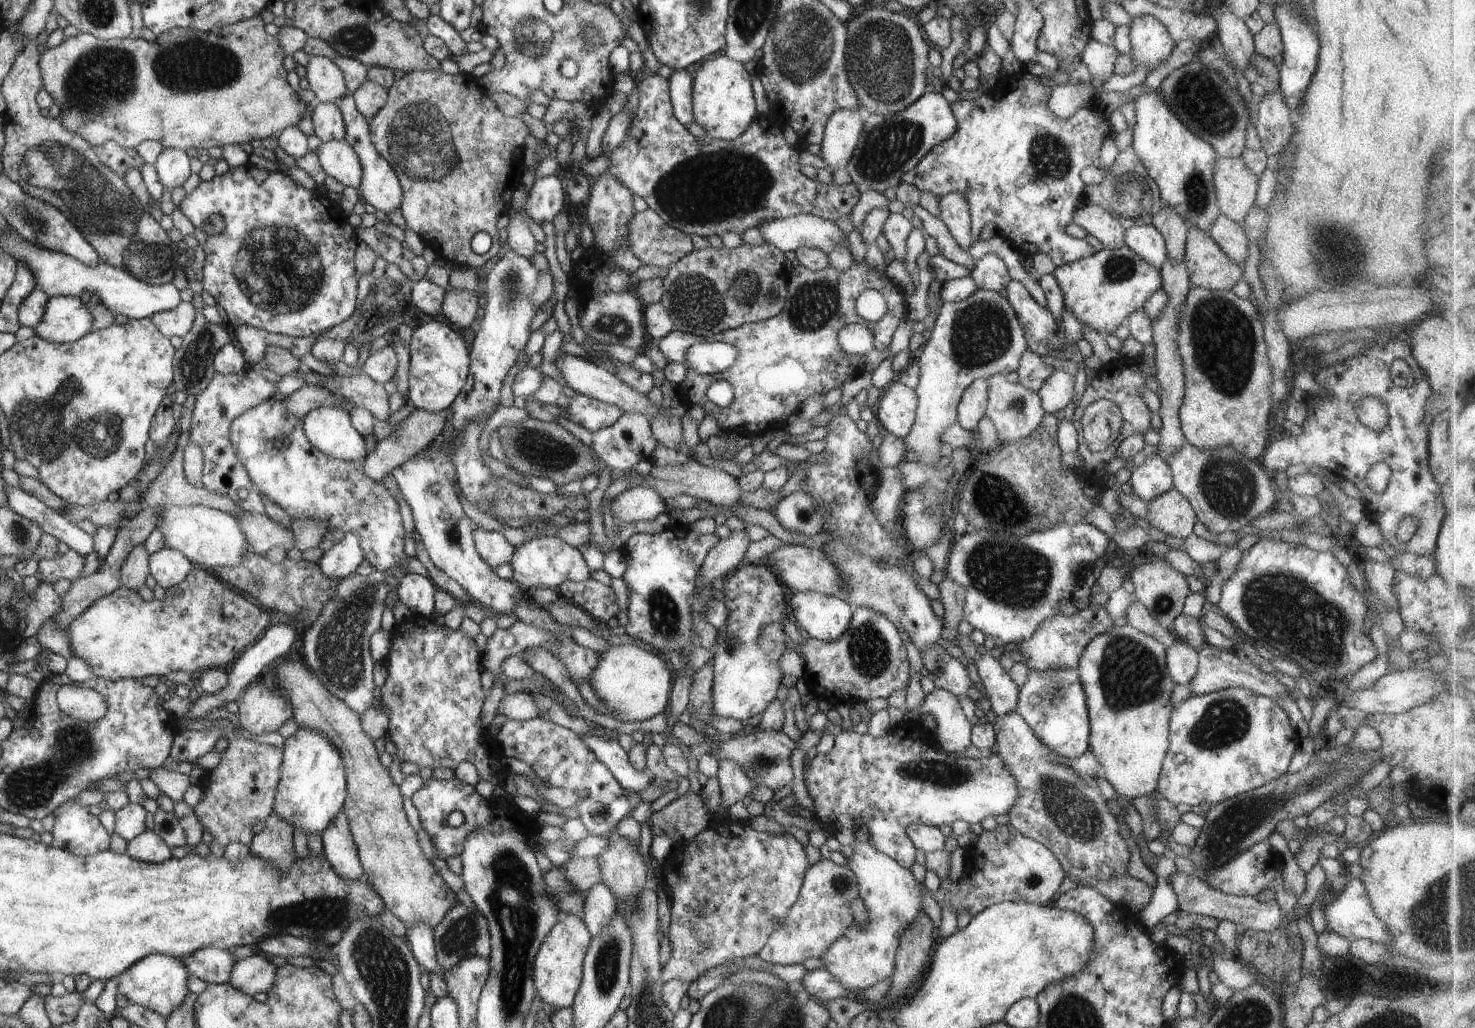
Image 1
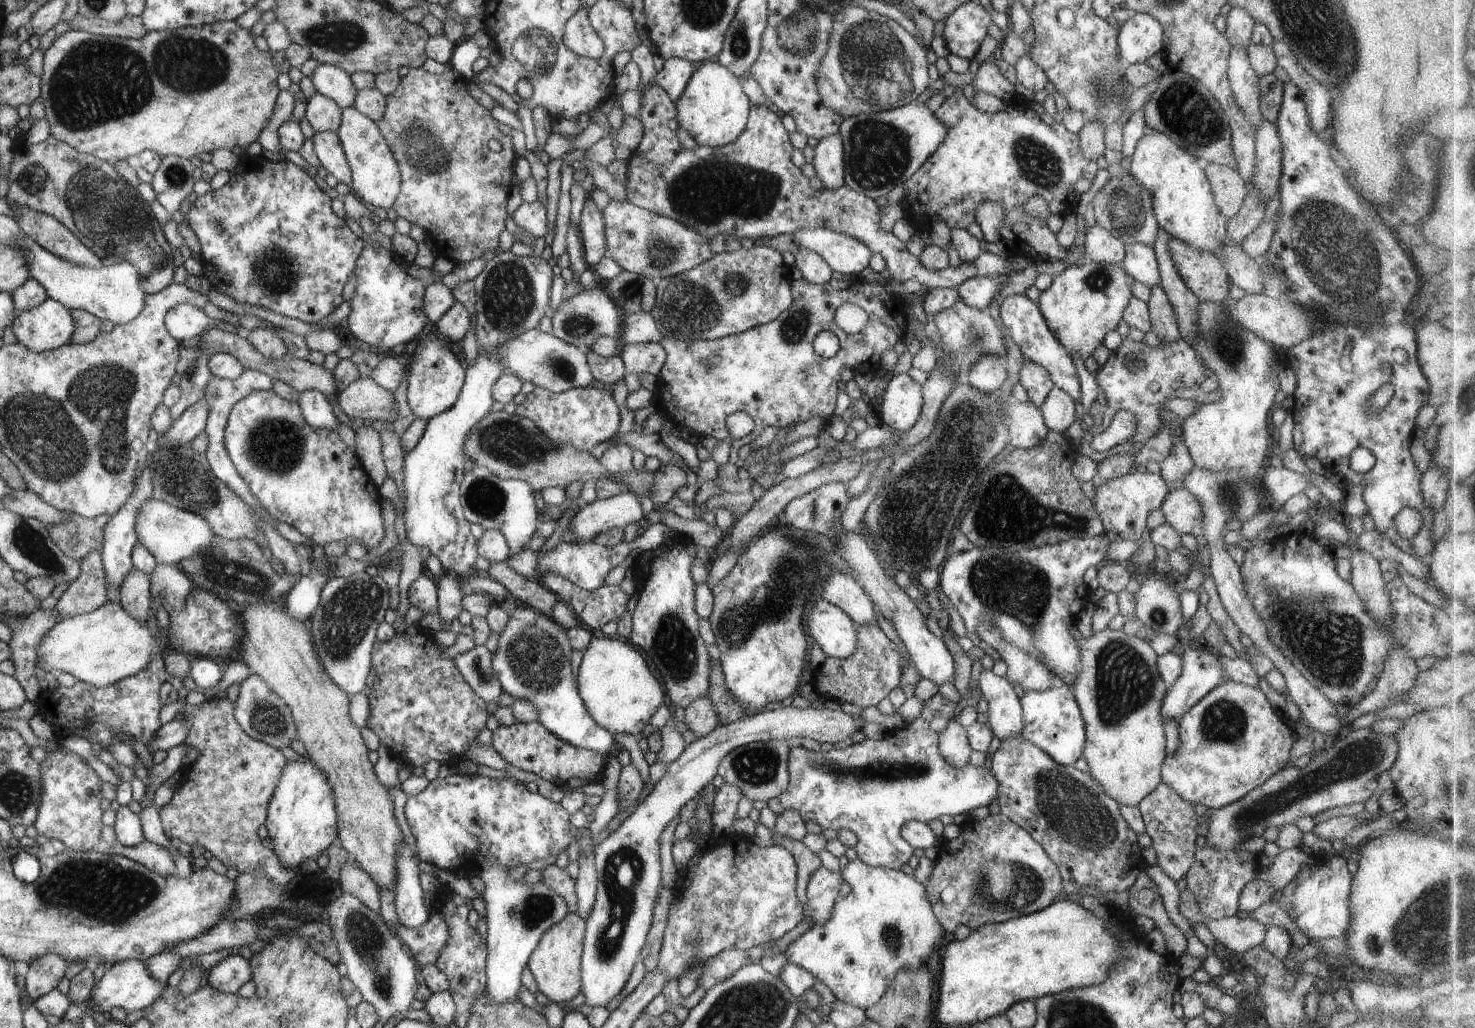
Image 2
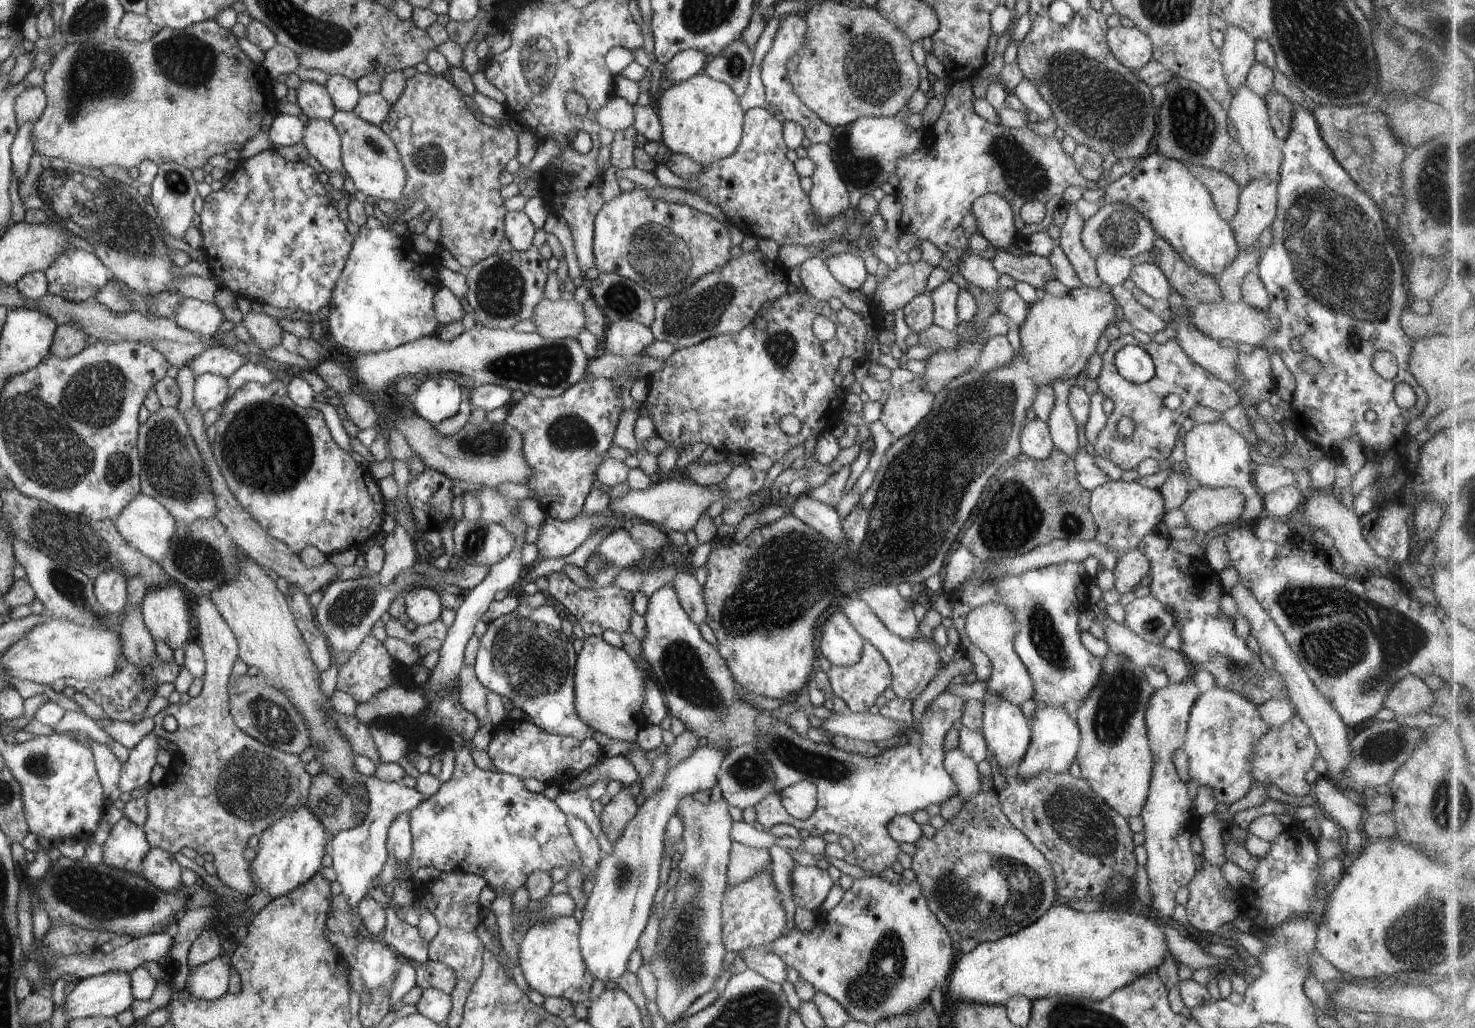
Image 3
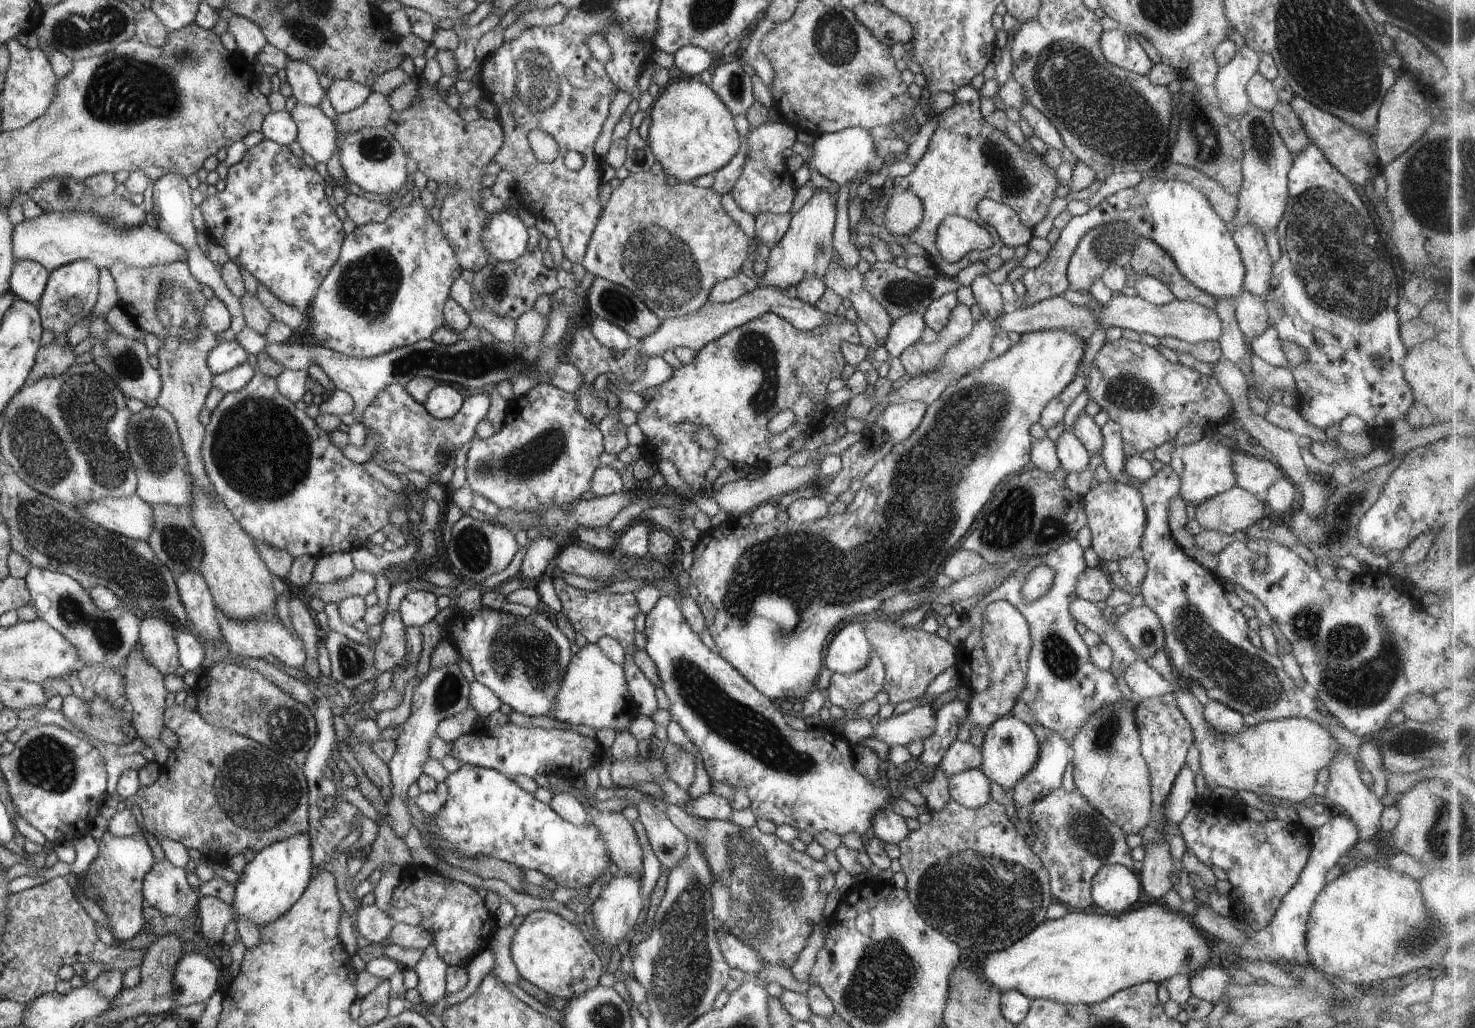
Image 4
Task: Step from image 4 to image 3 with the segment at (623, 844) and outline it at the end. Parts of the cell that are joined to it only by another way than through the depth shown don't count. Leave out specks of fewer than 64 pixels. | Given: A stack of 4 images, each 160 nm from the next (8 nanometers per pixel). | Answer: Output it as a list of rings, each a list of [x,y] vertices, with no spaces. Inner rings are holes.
[[[628,787],[611,798],[608,806],[603,806],[599,819],[602,826],[602,832],[614,846],[615,842],[622,836],[627,824],[631,818],[638,812],[638,805],[635,799],[629,793]]]

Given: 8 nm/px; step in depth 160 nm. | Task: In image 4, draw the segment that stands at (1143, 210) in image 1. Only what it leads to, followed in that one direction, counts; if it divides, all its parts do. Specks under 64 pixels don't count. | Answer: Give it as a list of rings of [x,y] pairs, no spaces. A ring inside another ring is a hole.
[[[1108,223],[1091,228],[1082,237],[1068,263],[1067,279],[1070,290],[1082,293],[1089,292],[1093,283],[1101,278],[1109,265],[1129,269],[1132,251],[1137,238],[1133,229],[1124,223]]]

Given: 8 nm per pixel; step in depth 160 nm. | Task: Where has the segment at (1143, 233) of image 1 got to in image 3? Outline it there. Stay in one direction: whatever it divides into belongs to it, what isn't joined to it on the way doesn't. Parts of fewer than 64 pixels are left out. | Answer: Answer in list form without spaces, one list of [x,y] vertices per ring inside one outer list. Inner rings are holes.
[[[1140,263],[1131,268],[1129,276],[1135,286],[1148,296],[1152,296],[1163,308],[1172,294],[1173,288],[1164,273],[1154,263]]]

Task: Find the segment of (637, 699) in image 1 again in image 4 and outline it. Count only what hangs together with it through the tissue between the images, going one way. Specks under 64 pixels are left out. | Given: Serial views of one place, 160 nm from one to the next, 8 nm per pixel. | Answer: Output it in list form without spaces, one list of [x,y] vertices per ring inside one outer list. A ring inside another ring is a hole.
[[[588,643],[574,654],[557,696],[556,711],[550,713],[549,717],[572,726],[586,724],[596,730],[613,728],[618,732],[628,729],[633,718],[638,715],[636,703],[625,679],[623,665],[608,659],[596,643]]]

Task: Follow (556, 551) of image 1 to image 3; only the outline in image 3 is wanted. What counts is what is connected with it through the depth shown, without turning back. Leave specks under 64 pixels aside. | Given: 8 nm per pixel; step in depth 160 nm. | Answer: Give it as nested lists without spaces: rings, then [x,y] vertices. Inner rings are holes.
[[[615,529],[594,552],[599,556],[601,565],[615,564],[620,568],[630,567],[634,562],[651,557],[635,538],[625,529]]]

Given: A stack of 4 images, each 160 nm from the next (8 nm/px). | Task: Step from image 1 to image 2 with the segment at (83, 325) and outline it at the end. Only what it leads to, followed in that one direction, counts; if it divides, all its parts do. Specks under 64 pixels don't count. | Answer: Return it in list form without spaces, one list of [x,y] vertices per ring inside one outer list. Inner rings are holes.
[[[48,298],[30,311],[16,310],[16,323],[11,329],[18,343],[39,353],[70,343],[76,324],[73,310]]]

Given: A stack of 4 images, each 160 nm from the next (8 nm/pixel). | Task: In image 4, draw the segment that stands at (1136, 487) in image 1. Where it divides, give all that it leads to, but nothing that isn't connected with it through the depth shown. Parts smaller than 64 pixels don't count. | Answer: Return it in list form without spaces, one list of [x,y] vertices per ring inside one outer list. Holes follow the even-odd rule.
[[[1103,483],[1090,489],[1083,497],[1087,525],[1092,533],[1094,552],[1102,565],[1113,560],[1130,557],[1141,546],[1141,538],[1146,526],[1146,509],[1142,493],[1134,486],[1124,483]]]

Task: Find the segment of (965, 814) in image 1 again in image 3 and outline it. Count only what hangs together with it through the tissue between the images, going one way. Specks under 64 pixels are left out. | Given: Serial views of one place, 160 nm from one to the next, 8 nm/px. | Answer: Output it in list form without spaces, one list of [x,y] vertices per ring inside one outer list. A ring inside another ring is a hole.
[[[666,584],[663,588],[658,589],[655,591],[652,596],[648,599],[647,604],[647,611],[645,613],[645,621],[646,621],[646,630],[647,636],[645,640],[641,643],[643,648],[644,657],[643,657],[643,664],[646,666],[649,675],[653,677],[655,682],[661,688],[663,695],[665,696],[665,703],[668,707],[669,714],[671,717],[675,716],[678,720],[682,720],[685,724],[685,730],[693,732],[699,738],[704,738],[707,740],[708,745],[717,745],[718,747],[722,746],[724,748],[723,752],[728,754],[730,750],[739,747],[740,745],[751,744],[754,749],[760,751],[765,757],[766,760],[771,764],[772,770],[776,775],[776,782],[772,792],[766,794],[766,796],[762,797],[762,800],[757,804],[754,805],[756,818],[757,821],[763,826],[763,828],[772,828],[774,825],[778,825],[780,823],[784,823],[786,825],[793,825],[794,828],[798,830],[806,830],[812,836],[822,837],[824,833],[828,832],[835,832],[836,834],[847,836],[850,840],[853,841],[855,845],[855,852],[858,856],[857,864],[860,865],[864,870],[868,872],[880,872],[885,868],[892,868],[892,864],[896,862],[898,858],[898,854],[900,854],[900,843],[896,842],[891,836],[887,833],[887,826],[893,820],[896,815],[910,815],[915,812],[916,810],[925,809],[926,806],[930,806],[930,804],[942,804],[945,800],[948,800],[951,796],[955,794],[959,796],[957,792],[956,785],[954,784],[953,778],[946,772],[944,768],[943,762],[945,759],[945,751],[944,751],[944,737],[948,734],[948,730],[952,728],[952,724],[956,722],[956,720],[961,720],[963,715],[964,707],[966,706],[967,700],[956,695],[952,695],[950,693],[940,694],[935,700],[933,700],[929,706],[927,707],[926,711],[924,712],[922,721],[920,722],[920,733],[922,736],[922,741],[920,746],[912,746],[909,742],[902,746],[902,748],[888,748],[886,750],[884,748],[884,752],[882,755],[877,757],[866,757],[861,755],[860,753],[847,753],[841,749],[838,749],[832,745],[830,742],[826,743],[815,743],[808,739],[808,737],[801,736],[800,734],[796,733],[794,728],[792,728],[788,723],[785,722],[784,718],[777,718],[776,716],[772,716],[770,711],[760,710],[755,708],[750,702],[746,702],[744,697],[740,695],[742,692],[742,688],[740,688],[738,682],[733,679],[733,676],[726,664],[726,661],[722,658],[722,655],[718,652],[718,649],[714,648],[713,645],[708,643],[700,634],[698,629],[698,625],[693,621],[690,620],[686,611],[682,608],[682,605],[678,602],[678,597],[674,587],[671,587],[669,584]],[[800,781],[810,781],[812,784],[817,786],[817,807],[814,810],[814,814],[809,816],[806,820],[798,820],[795,819],[793,816],[790,816],[786,812],[786,809],[783,807],[783,804],[780,800],[780,794],[782,789],[793,785],[794,783]]]

